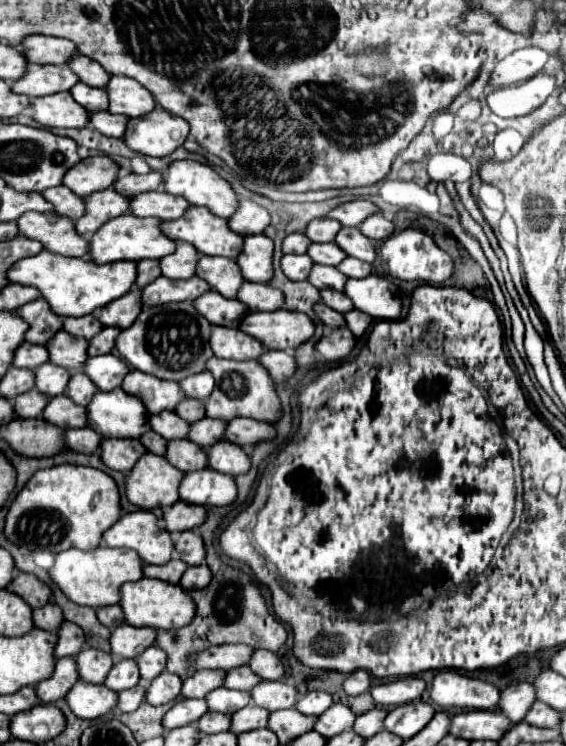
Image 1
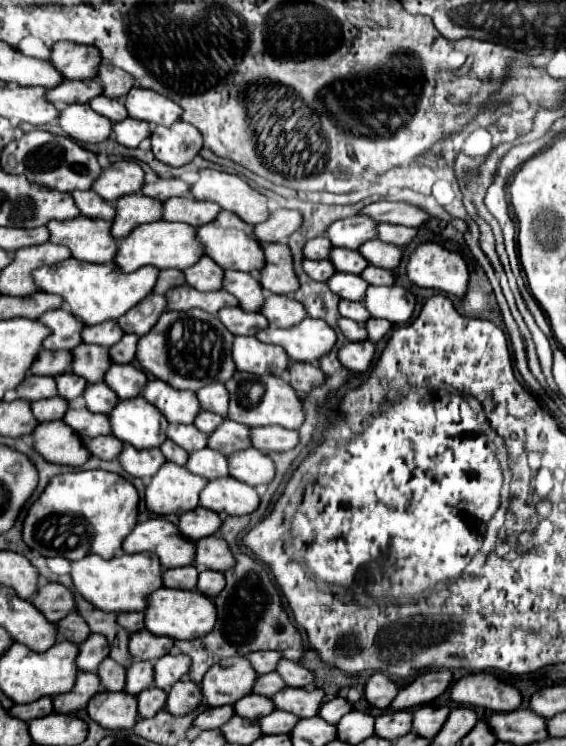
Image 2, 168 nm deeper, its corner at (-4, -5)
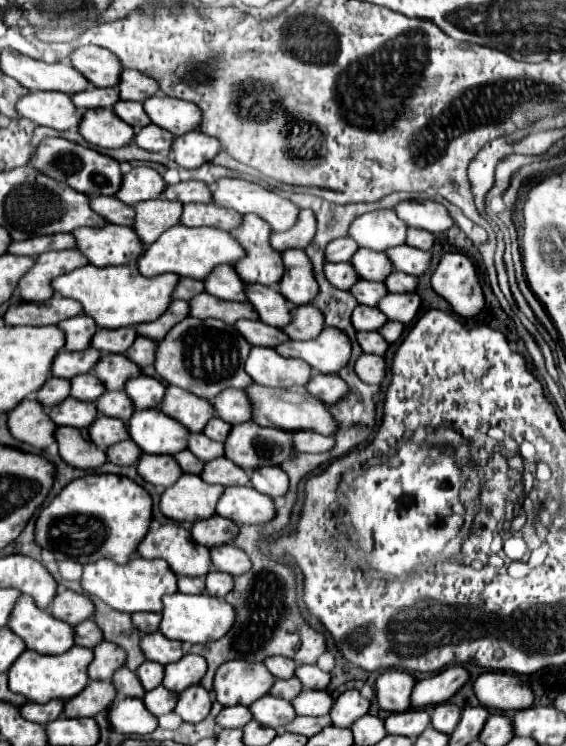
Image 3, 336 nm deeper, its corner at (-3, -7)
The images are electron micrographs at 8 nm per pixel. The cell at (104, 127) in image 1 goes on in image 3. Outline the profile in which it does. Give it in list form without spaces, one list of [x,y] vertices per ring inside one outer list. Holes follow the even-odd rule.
[[[148,125],[140,129],[134,139],[138,147],[146,151],[154,151],[154,153],[170,153],[172,141],[174,141],[174,135],[168,133],[166,129],[160,129],[158,125]]]

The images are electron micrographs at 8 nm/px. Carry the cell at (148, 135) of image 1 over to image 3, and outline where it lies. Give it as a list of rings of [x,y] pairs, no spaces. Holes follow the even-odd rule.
[[[190,131],[174,139],[174,159],[184,169],[198,169],[204,163],[210,163],[222,151],[220,141],[202,131]]]

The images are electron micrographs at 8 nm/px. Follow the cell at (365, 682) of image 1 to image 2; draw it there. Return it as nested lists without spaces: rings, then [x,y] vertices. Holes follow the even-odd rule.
[[[375,673],[365,683],[365,699],[377,709],[389,707],[395,695],[397,695],[397,685],[385,673]]]

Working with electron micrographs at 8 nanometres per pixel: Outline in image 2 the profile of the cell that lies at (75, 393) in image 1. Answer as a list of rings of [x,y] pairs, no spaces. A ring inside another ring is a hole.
[[[87,383],[85,391],[83,391],[83,399],[87,403],[87,409],[93,413],[109,413],[119,397],[113,395],[113,391],[109,391],[109,387],[105,387],[105,383]]]

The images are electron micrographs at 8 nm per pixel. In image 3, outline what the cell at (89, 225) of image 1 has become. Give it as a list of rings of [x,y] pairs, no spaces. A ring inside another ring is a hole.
[[[156,199],[156,201],[144,201],[136,205],[136,221],[134,229],[144,245],[150,245],[156,241],[164,229],[170,229],[172,225],[180,223],[182,203],[168,201],[168,199]]]

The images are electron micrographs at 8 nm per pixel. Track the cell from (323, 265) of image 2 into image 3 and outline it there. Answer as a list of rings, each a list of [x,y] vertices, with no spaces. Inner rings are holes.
[[[328,263],[324,271],[326,271],[326,279],[338,289],[350,289],[356,283],[356,279],[360,279],[352,263]]]

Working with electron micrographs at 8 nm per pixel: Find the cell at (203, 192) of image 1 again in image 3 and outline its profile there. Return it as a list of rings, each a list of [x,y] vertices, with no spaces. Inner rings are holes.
[[[220,179],[214,187],[214,203],[242,215],[256,213],[270,223],[272,231],[284,231],[296,223],[300,207],[264,185],[244,179]]]

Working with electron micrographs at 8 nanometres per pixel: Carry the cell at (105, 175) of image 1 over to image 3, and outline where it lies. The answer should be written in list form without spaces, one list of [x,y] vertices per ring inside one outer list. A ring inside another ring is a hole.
[[[134,167],[128,175],[124,175],[122,187],[116,193],[116,197],[122,203],[134,207],[140,201],[162,197],[164,189],[166,189],[166,181],[158,171],[150,167]]]

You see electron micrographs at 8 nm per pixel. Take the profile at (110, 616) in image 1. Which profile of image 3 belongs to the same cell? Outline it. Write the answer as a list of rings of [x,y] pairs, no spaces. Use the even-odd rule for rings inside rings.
[[[134,613],[132,621],[140,629],[140,633],[146,635],[150,631],[158,631],[158,627],[160,627],[160,613]]]

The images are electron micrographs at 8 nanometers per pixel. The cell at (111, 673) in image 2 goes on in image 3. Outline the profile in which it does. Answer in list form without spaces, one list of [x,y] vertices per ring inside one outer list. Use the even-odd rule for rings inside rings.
[[[128,667],[118,669],[114,673],[114,677],[112,677],[112,683],[116,685],[118,693],[124,695],[124,697],[138,697],[138,699],[142,699],[144,693],[146,693],[144,687],[140,685],[140,679],[136,677],[136,673],[130,671]]]

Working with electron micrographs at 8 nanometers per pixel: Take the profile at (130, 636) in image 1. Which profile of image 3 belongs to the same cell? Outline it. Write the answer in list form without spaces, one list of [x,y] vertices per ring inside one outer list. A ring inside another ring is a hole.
[[[160,631],[144,635],[140,645],[142,645],[142,651],[144,651],[146,659],[162,663],[162,665],[174,663],[174,661],[182,659],[182,655],[184,655],[182,653],[182,643],[164,637]]]

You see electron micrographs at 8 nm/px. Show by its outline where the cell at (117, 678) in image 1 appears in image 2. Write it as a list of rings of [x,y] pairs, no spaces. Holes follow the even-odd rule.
[[[133,661],[127,669],[125,691],[129,695],[137,695],[153,683],[153,665],[151,661]]]

